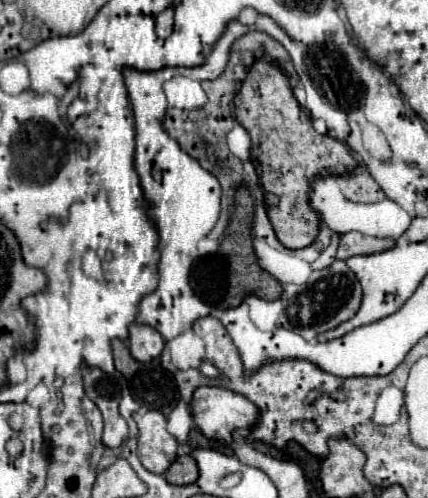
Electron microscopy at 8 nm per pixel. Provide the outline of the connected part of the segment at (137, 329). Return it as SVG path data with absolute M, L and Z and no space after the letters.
M144 324L130 326L130 352L140 362L156 360L164 350L164 338L152 328Z

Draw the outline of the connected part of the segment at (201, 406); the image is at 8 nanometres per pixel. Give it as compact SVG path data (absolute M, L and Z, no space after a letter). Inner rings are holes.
M200 386L194 392L192 412L194 412L196 426L204 432L204 436L224 440L224 442L232 442L232 432L236 428L252 428L260 416L260 410L256 408L256 404L252 404L246 396L230 392L226 388L214 388L214 386Z

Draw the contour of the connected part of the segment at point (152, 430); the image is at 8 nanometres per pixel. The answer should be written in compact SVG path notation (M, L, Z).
M136 412L138 424L138 456L142 466L154 474L164 474L178 456L178 440L168 432L168 418L162 412Z

